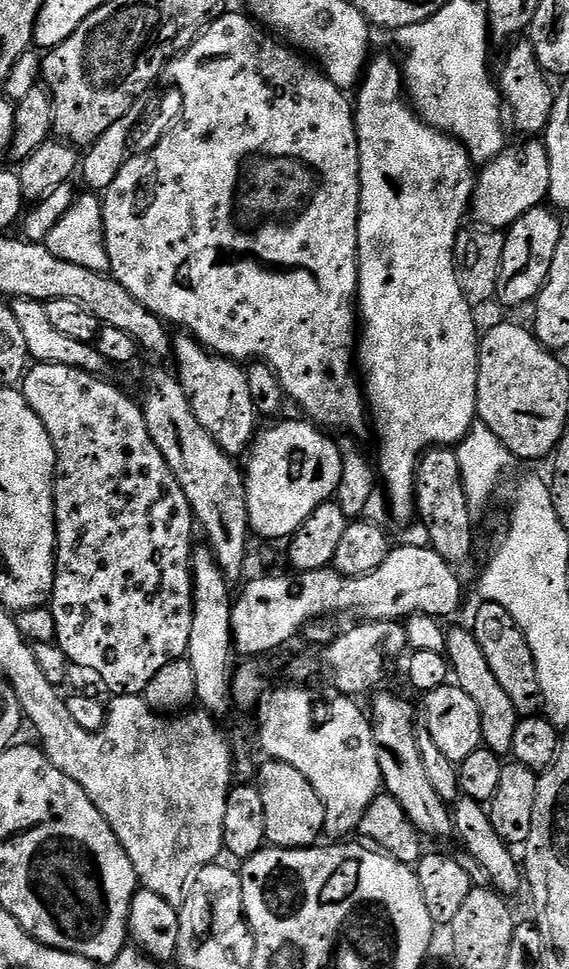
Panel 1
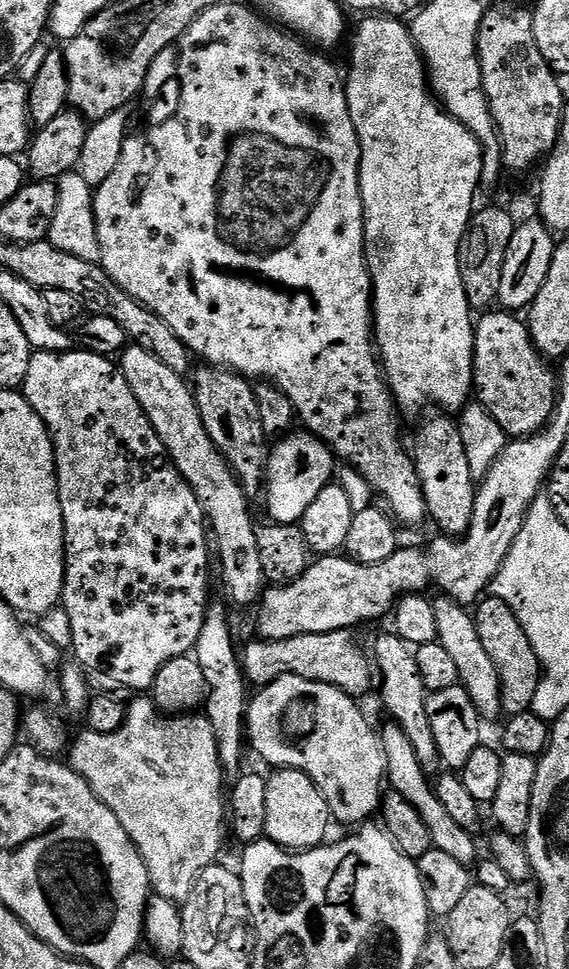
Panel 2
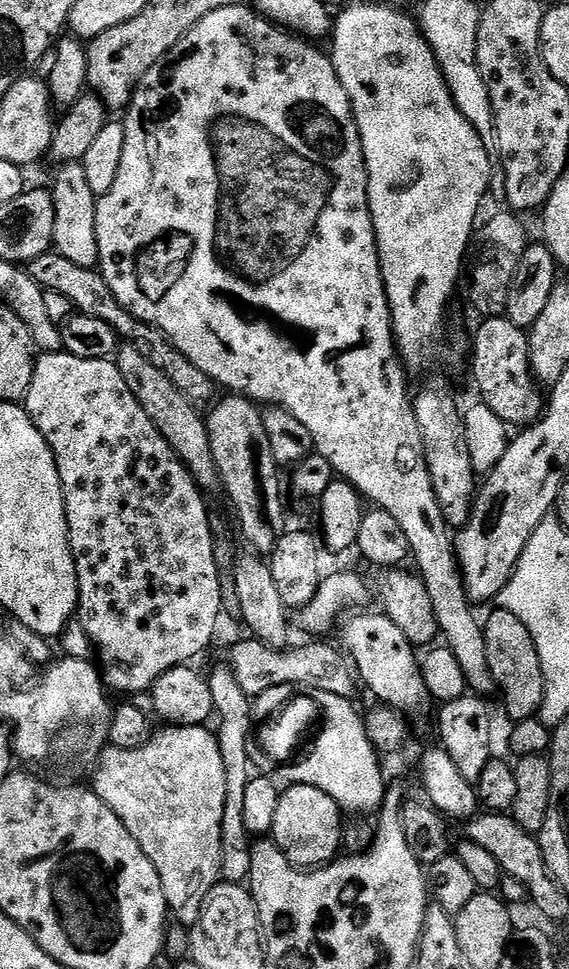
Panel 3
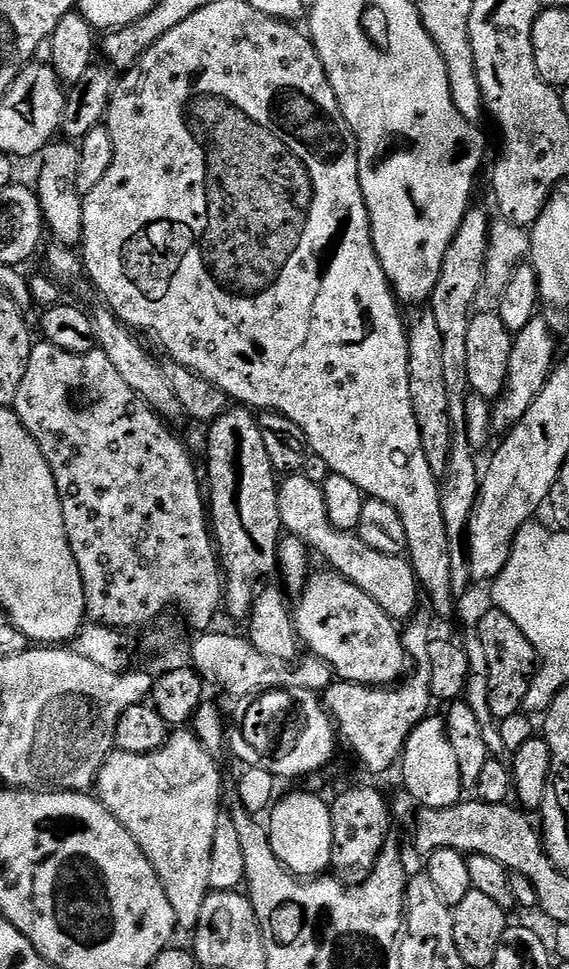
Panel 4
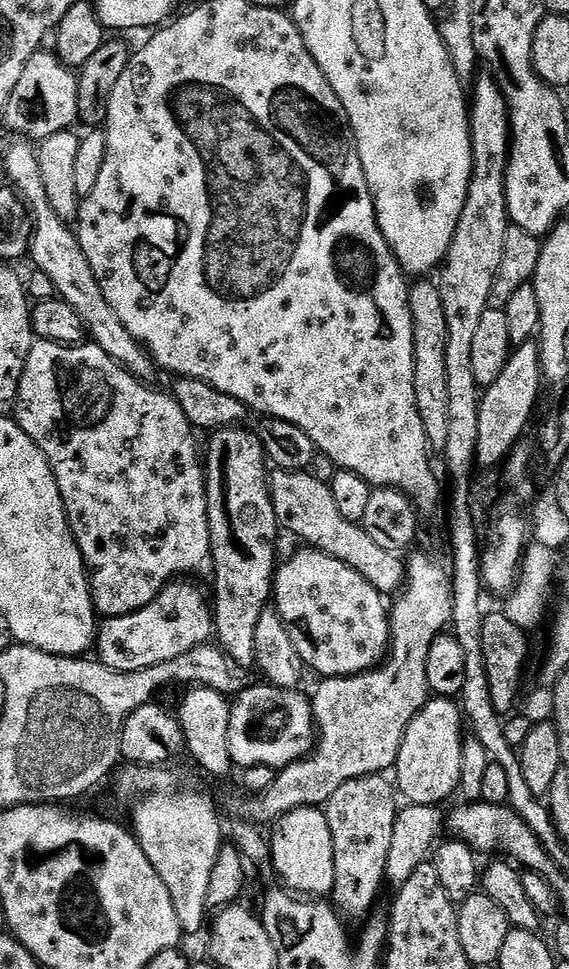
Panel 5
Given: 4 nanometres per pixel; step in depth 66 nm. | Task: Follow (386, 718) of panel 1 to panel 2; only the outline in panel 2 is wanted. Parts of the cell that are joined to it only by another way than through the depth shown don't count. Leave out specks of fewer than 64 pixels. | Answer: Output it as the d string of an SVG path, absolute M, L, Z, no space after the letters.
M389 723L385 726L384 732L382 728L379 738L381 746L384 747L386 780L391 791L402 794L402 798L406 798L422 814L422 820L426 822L427 829L430 830L433 848L442 850L442 854L450 854L450 858L455 858L458 862L462 862L462 866L471 869L478 860L473 833L467 828L458 826L458 822L454 822L454 818L448 813L444 803L437 798L429 773L425 772L424 767L418 762L418 754L414 754L414 746L410 738L406 738L406 734L398 723Z

